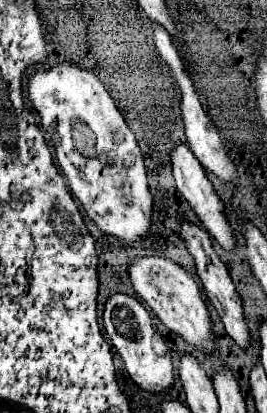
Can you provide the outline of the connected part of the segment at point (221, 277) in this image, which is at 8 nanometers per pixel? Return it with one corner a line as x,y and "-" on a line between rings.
183,218
183,220
181,220
181,226
179,226
179,238
185,242
185,248
189,250
189,254
191,254
193,260
195,260
197,276
199,276
199,280
201,280
205,292
207,292
209,302
215,306
215,310
217,310
221,322
225,324
225,332
227,332
241,348
247,348
247,346
249,346
249,330
247,330
247,324
245,324
245,320
243,320
241,298
239,298
239,294
237,294
237,290
235,290
235,284
233,284
231,278
229,278
227,266
225,266
225,264
219,260
219,256
215,254
209,234
207,234
203,228
199,228
197,224
193,224
193,222
189,222
187,218

